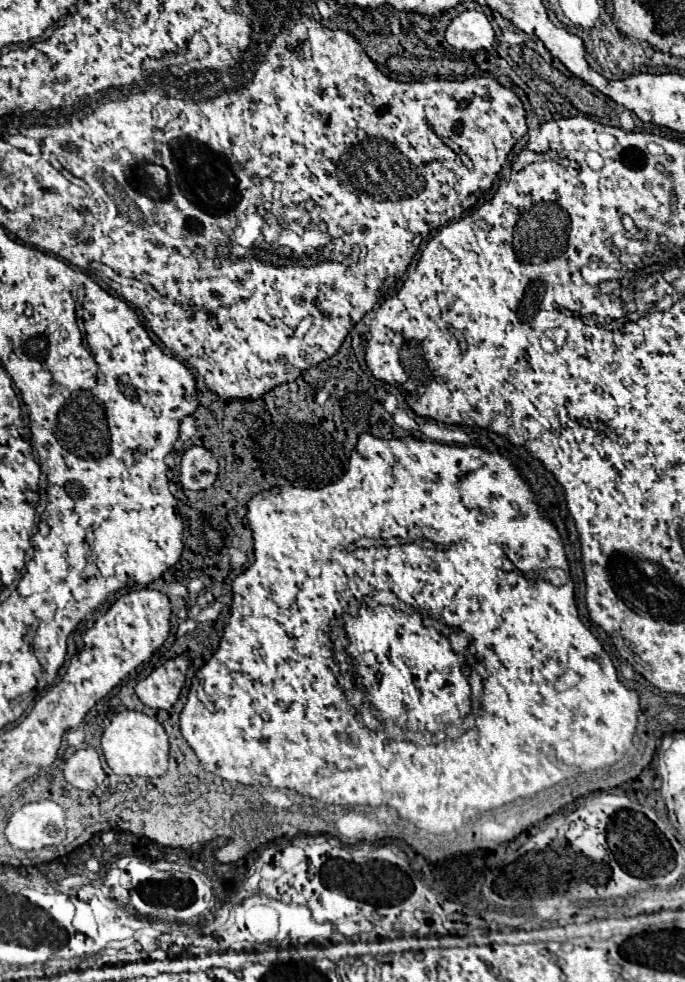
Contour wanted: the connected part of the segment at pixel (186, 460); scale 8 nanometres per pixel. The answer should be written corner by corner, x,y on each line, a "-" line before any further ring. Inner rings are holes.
193,446
181,458
179,482
189,490
205,490
217,480
218,470
219,465
209,450

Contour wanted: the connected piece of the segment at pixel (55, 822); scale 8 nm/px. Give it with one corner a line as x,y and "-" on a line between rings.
51,800
25,804
7,822
5,836
15,850
39,850
65,840
63,808

